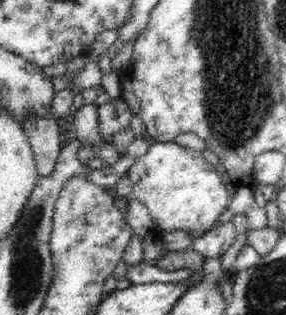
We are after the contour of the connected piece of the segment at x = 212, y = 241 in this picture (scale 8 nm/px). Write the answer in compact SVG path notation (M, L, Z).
M231 221L215 224L205 234L194 239L192 248L205 258L219 258L235 242L236 236Z

